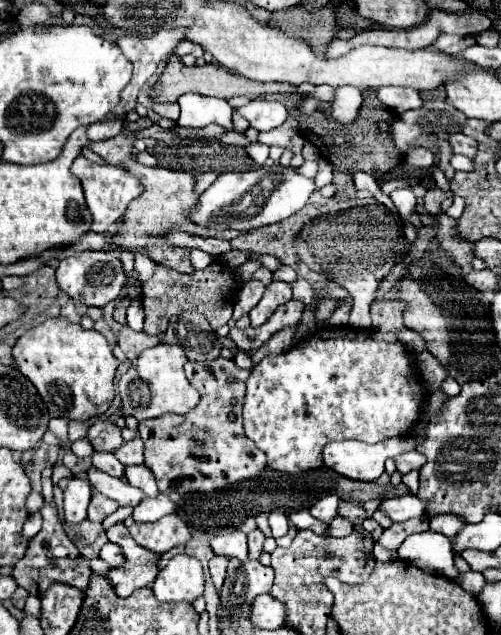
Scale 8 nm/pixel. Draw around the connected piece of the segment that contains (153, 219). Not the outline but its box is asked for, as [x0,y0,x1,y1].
[88,130,214,274]

